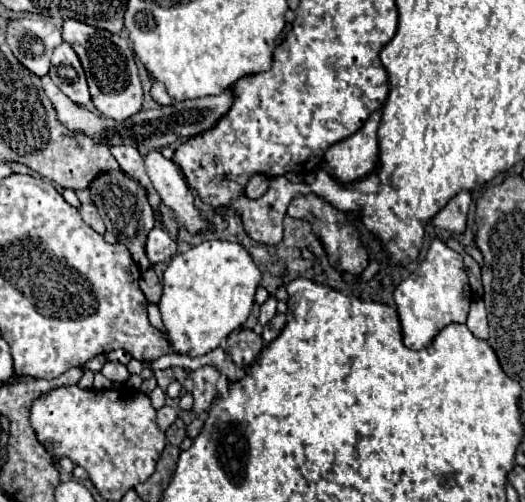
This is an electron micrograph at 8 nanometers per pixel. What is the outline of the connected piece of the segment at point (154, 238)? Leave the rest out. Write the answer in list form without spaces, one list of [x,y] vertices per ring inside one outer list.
[[[155,227],[147,237],[147,257],[151,263],[169,261],[177,253],[177,243],[167,235],[165,229]]]

